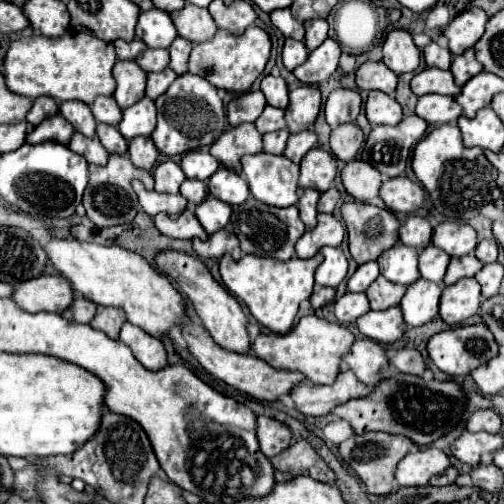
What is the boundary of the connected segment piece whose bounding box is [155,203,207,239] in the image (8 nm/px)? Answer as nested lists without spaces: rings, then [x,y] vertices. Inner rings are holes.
[[[191,203],[177,219],[171,219],[169,215],[159,213],[155,217],[155,225],[163,235],[173,237],[173,239],[193,239],[193,237],[207,239],[207,233],[203,231],[199,219],[195,217],[195,205],[191,205]]]

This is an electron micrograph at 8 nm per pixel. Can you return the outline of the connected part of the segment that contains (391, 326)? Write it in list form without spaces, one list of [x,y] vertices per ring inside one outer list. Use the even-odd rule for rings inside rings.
[[[391,307],[385,311],[369,311],[357,319],[357,329],[361,335],[379,341],[379,343],[395,343],[403,337],[407,323],[403,321],[401,309]]]

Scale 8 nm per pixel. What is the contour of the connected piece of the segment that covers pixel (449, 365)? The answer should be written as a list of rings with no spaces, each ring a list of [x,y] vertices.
[[[469,325],[469,327],[447,329],[433,335],[427,343],[427,351],[431,361],[447,375],[469,375],[475,367],[493,359],[499,353],[499,345],[495,343],[491,331],[487,331],[485,325]]]

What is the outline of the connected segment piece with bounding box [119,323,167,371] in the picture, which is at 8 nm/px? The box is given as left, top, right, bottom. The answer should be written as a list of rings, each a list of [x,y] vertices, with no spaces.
[[[125,323],[119,339],[133,351],[135,359],[143,367],[147,367],[151,371],[159,371],[159,369],[167,367],[167,351],[157,337],[145,333],[143,329],[139,329],[131,323]]]

